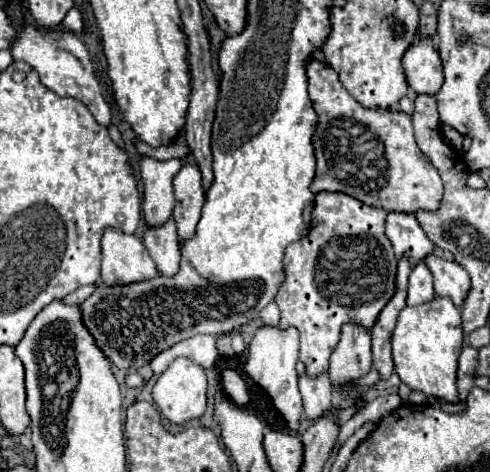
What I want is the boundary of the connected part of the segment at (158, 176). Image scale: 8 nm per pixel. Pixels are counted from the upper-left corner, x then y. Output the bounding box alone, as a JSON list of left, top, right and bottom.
[140,158,180,228]

